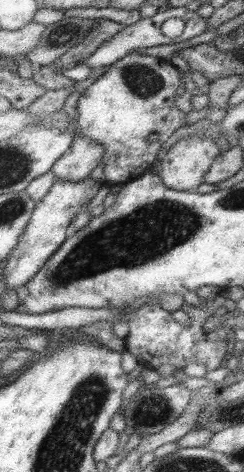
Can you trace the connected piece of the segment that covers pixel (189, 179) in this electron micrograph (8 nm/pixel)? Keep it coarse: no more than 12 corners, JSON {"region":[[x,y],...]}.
{"region":[[184,137],[156,174],[193,191],[219,153],[211,138]]}

